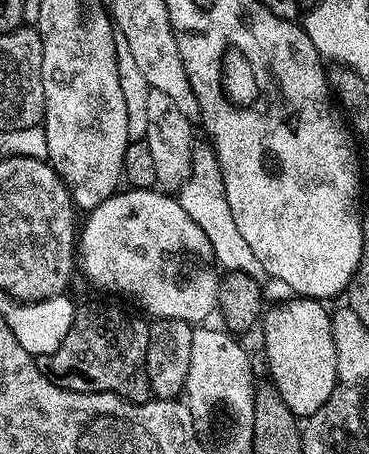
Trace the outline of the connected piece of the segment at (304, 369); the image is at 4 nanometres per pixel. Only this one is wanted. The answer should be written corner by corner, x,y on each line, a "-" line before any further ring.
312,297
289,298
291,301
282,301
265,310
260,321
262,341
266,344
266,361
270,364
272,384
278,388
278,394
284,399
286,406
294,413
295,417
305,419
320,411
324,403
339,388
340,382
336,371
336,347
332,344
332,323
330,322
331,310
325,309
321,300

